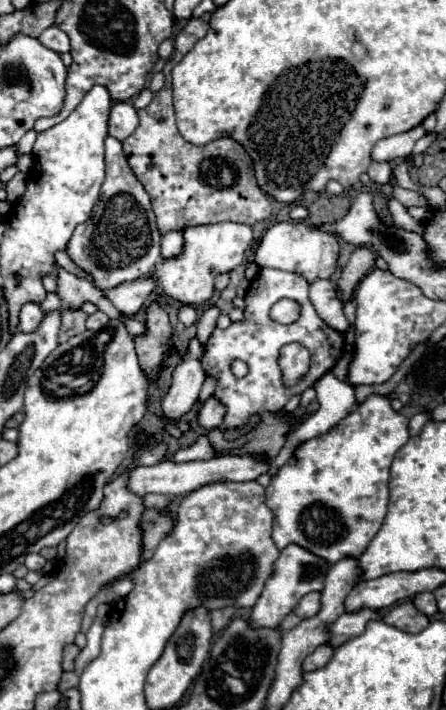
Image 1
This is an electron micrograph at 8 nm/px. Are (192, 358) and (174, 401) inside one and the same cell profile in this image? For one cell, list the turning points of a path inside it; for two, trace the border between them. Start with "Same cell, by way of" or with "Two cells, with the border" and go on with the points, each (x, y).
Same cell, by way of (184, 382)

